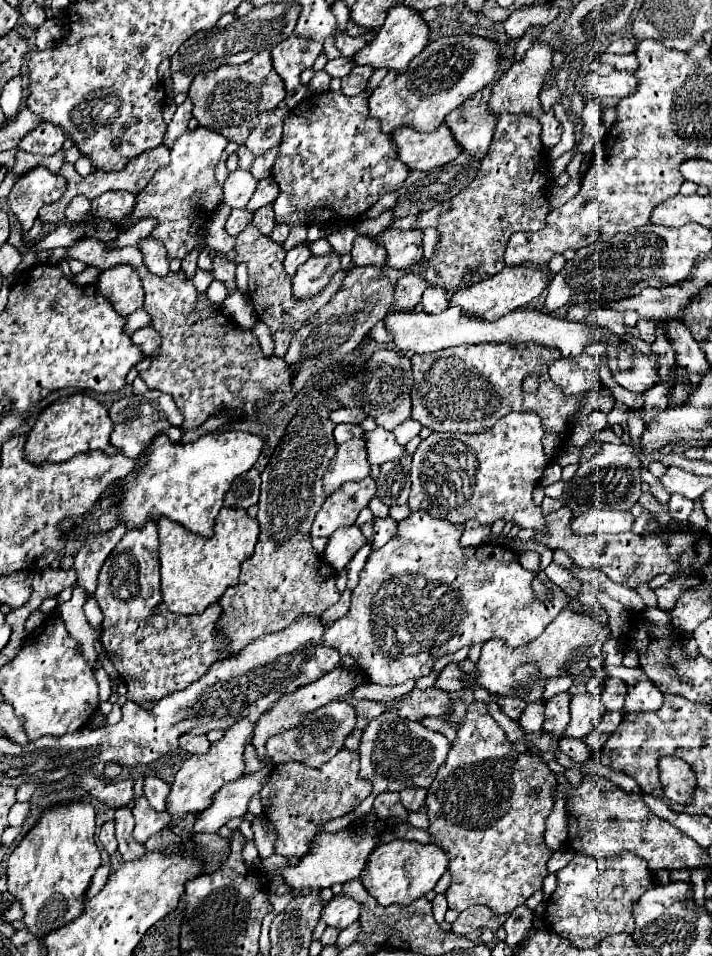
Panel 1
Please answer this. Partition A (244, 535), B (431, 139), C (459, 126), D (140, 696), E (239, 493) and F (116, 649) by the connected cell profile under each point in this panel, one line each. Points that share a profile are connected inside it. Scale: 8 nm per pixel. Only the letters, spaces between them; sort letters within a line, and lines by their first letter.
A
B
C
D F
E

